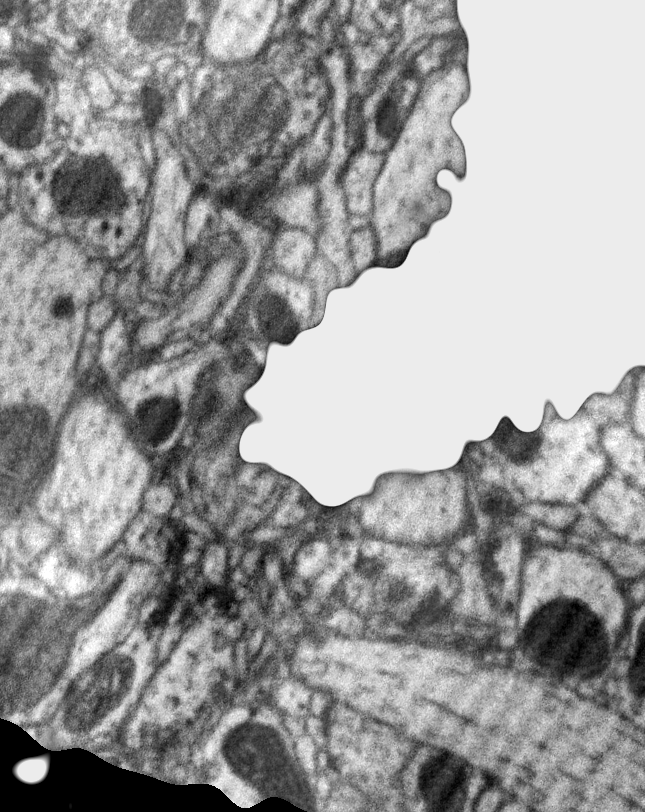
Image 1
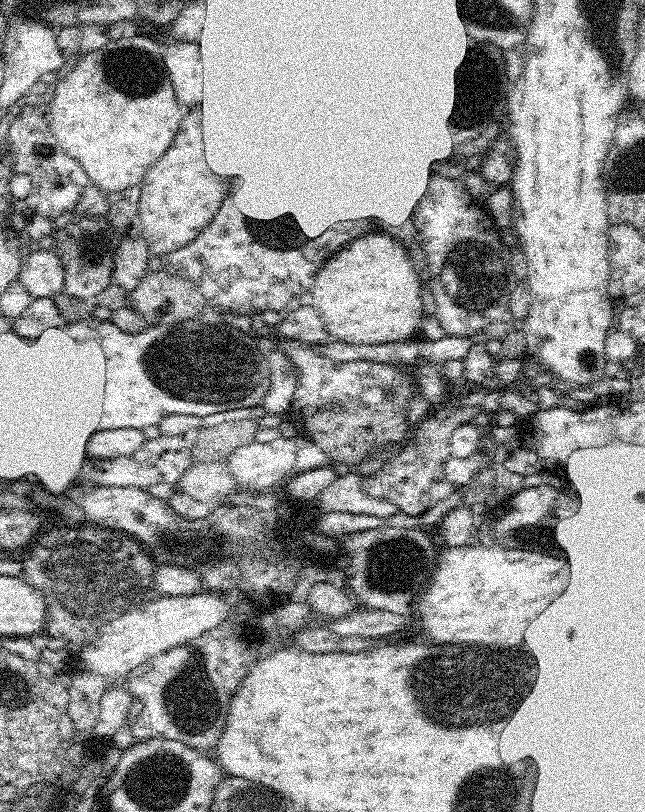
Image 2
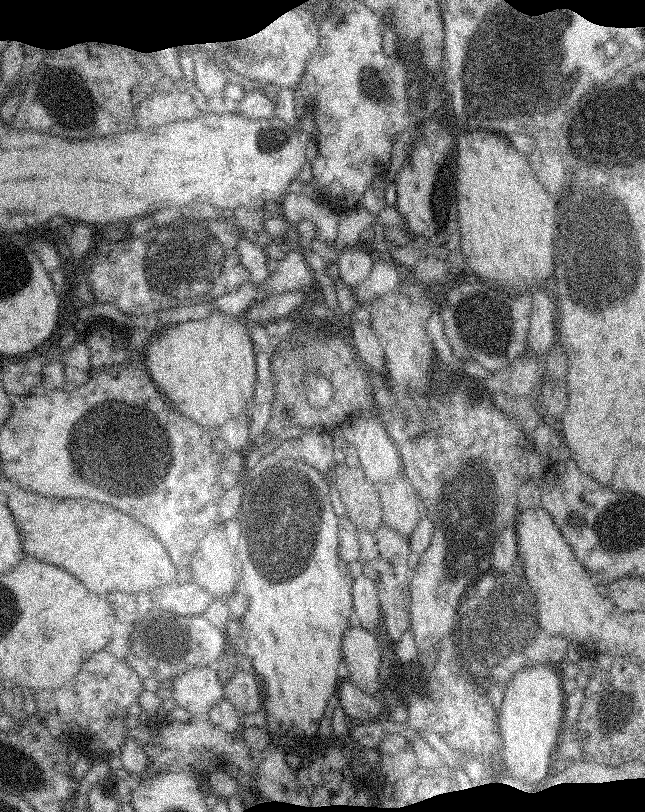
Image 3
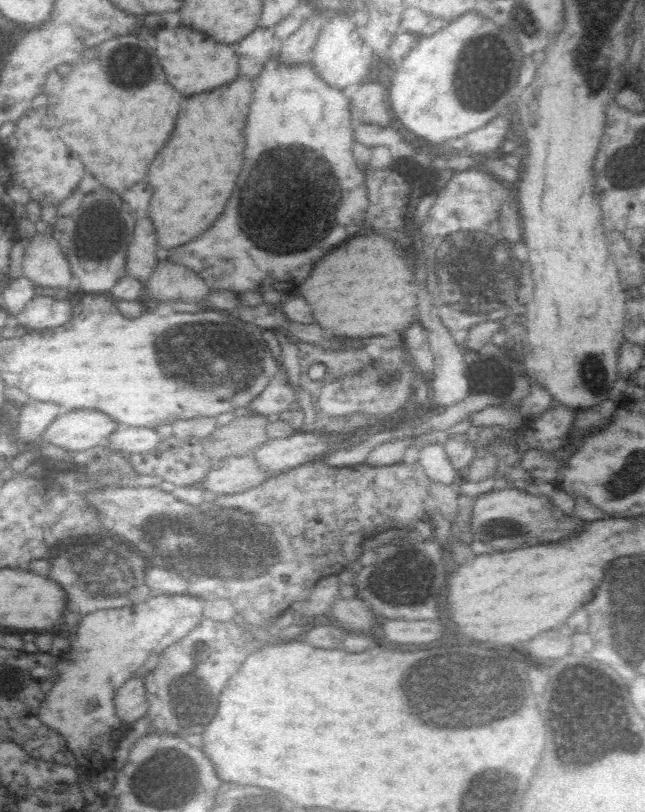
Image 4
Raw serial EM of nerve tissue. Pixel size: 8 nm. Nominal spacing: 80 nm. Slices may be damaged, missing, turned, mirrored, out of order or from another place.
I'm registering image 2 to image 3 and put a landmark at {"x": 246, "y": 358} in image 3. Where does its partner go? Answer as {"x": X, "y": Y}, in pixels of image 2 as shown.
{"x": 374, "y": 332}

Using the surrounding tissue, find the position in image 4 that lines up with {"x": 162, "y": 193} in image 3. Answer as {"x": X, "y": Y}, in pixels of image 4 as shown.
{"x": 542, "y": 255}

